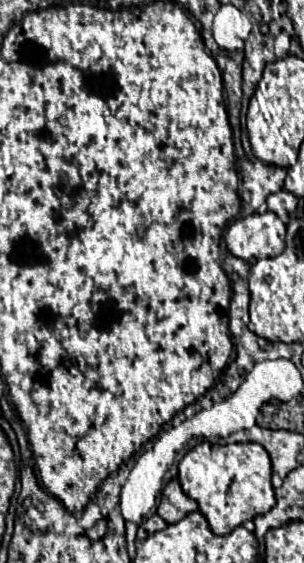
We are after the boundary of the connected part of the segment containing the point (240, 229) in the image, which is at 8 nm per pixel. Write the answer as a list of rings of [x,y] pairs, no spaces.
[[[252,213],[234,221],[224,237],[232,255],[240,259],[260,259],[280,255],[286,247],[286,225],[272,213]]]

